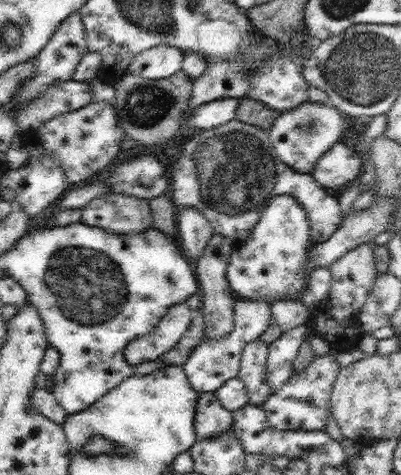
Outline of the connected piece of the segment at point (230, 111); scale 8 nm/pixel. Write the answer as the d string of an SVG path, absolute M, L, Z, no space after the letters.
M225 97L206 103L194 109L188 122L184 119L181 129L189 129L190 127L196 129L196 127L201 127L202 129L208 130L229 123L235 118L239 105L238 101L238 98Z

